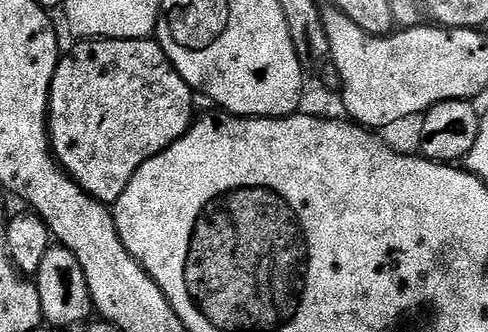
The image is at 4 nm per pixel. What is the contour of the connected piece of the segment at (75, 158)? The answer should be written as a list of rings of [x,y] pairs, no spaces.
[[[151,37],[94,38],[75,44],[54,72],[48,141],[60,167],[86,193],[105,204],[115,204],[146,160],[192,129],[194,91]]]

